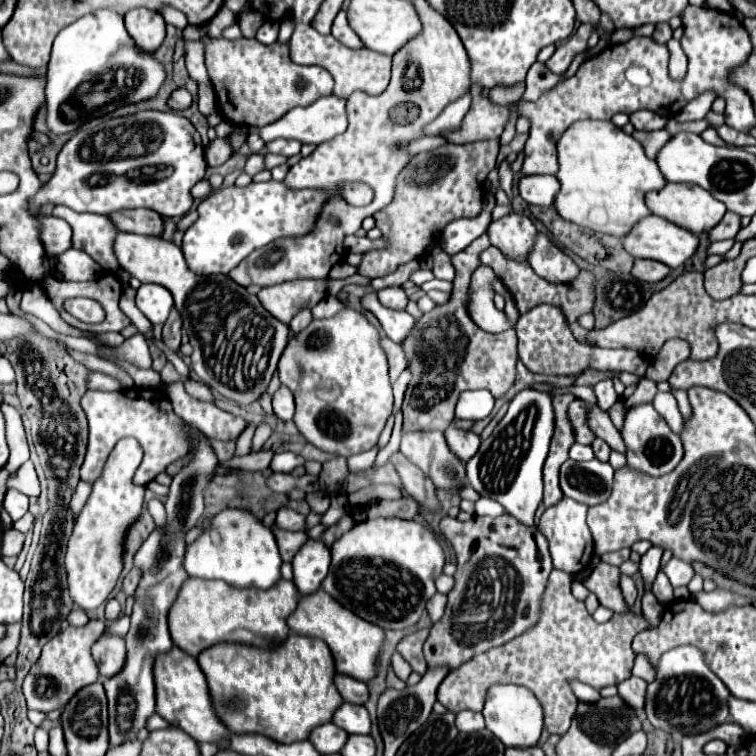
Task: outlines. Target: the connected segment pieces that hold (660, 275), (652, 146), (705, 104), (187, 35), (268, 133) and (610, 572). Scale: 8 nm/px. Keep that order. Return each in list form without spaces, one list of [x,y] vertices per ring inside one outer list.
[[[636,259],[634,269],[632,269],[632,275],[638,281],[646,281],[646,283],[662,281],[668,273],[670,273],[668,265],[664,265],[660,261],[652,261],[652,259]]]
[[[660,129],[660,131],[634,131],[632,137],[642,143],[646,155],[650,159],[656,159],[656,153],[668,143],[668,139],[672,137],[666,129]]]
[[[704,91],[704,93],[700,93],[696,99],[692,99],[692,101],[676,115],[678,123],[698,121],[698,119],[706,117],[706,113],[710,111],[710,107],[712,107],[712,103],[714,103],[716,97],[718,97],[718,95],[716,95],[714,91]]]
[[[209,22],[206,25],[202,25],[202,27],[192,27],[187,26],[186,29],[182,32],[182,37],[184,40],[200,40],[202,37],[207,35],[207,28]]]
[[[328,95],[328,97],[320,97],[316,99],[312,105],[308,107],[294,107],[290,109],[284,117],[280,117],[278,121],[266,125],[266,127],[260,127],[258,129],[258,135],[268,143],[272,139],[298,139],[302,143],[314,143],[314,145],[320,145],[324,141],[330,141],[332,137],[340,135],[346,131],[346,101],[340,99],[340,97],[334,97],[334,95]]]
[[[602,563],[584,579],[584,586],[598,597],[600,605],[612,609],[614,613],[628,613],[630,609],[620,593],[618,579],[620,579],[620,569]]]

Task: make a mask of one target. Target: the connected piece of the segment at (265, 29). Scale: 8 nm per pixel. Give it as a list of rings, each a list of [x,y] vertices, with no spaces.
[[[266,21],[266,23],[258,29],[256,39],[258,39],[260,43],[264,43],[264,45],[272,45],[272,43],[276,41],[276,37],[278,37],[278,27],[280,27],[280,23],[276,23],[276,21]]]

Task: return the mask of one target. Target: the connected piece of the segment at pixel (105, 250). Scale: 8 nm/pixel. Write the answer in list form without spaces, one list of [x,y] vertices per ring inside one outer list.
[[[56,205],[52,215],[68,221],[68,225],[72,227],[74,231],[72,247],[86,251],[106,271],[120,269],[120,263],[116,261],[116,253],[112,251],[118,231],[112,225],[112,219],[108,215],[76,213],[62,205]]]

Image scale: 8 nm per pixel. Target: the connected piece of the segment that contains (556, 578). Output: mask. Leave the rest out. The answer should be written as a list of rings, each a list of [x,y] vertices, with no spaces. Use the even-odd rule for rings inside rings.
[[[554,569],[542,597],[540,621],[528,633],[510,639],[504,645],[492,647],[458,669],[450,671],[438,687],[438,701],[452,713],[464,709],[482,711],[484,695],[492,683],[514,683],[530,689],[544,709],[544,725],[550,733],[564,735],[574,717],[578,699],[568,687],[568,679],[580,679],[582,683],[602,689],[606,685],[618,685],[630,675],[634,665],[632,639],[648,627],[642,615],[614,615],[610,621],[598,625],[586,611],[584,603],[570,593],[572,577]]]

